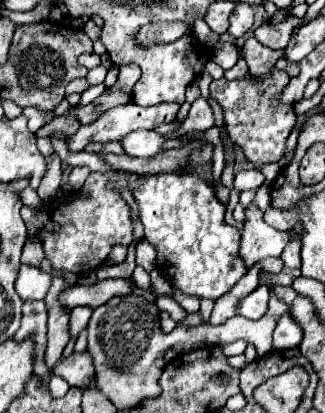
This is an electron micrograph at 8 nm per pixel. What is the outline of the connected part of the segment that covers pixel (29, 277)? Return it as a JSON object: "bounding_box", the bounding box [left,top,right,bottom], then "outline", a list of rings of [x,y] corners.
{"bounding_box":[16,267,52,301],"outline":[[[20,267],[18,279],[16,279],[16,291],[22,297],[22,301],[44,299],[50,285],[52,285],[50,273],[44,273],[38,267]]]}

